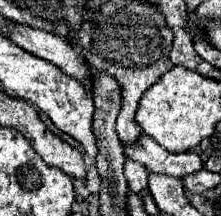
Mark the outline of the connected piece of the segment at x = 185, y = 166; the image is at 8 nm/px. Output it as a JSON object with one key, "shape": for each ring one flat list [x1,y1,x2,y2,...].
{"shape":[[144,132,140,134,140,140,136,142,136,146,124,144,124,154,130,160,144,164,148,172,156,172,156,174,184,178,188,174,202,170,202,160,198,154,194,154,194,152,168,152,166,148,156,144,156,140,144,136]]}

